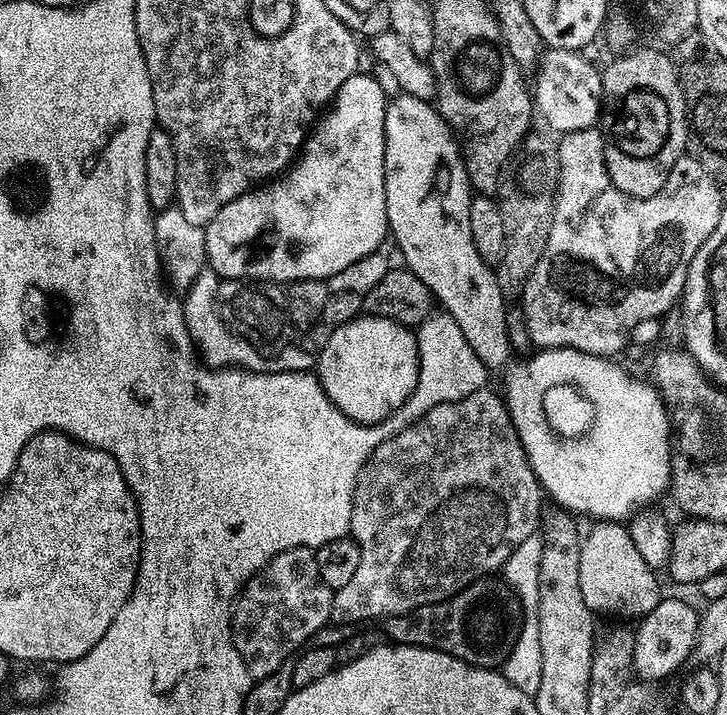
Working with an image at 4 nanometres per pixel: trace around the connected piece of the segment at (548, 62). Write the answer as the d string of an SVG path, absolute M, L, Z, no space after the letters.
M548 48L540 56L538 67L535 69L536 81L531 81L530 84L535 115L539 119L541 116L556 134L597 127L602 116L600 74L601 69L579 51Z

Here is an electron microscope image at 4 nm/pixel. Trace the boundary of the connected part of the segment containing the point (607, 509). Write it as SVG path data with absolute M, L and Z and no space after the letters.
M403 94L393 95L388 101L388 109L386 109L386 122L384 123L384 189L386 190L386 214L388 215L388 231L391 239L396 239L395 247L404 256L404 263L409 272L413 272L418 278L422 278L425 284L434 297L435 303L439 305L443 311L454 318L454 322L458 322L458 326L462 330L462 334L466 334L466 342L470 342L470 350L474 350L474 354L478 354L478 358L484 364L485 368L495 370L495 368L504 368L504 388L502 387L502 395L504 404L508 407L510 418L514 422L514 430L518 434L518 438L522 442L522 446L526 450L526 458L530 462L530 466L534 470L534 474L538 478L543 495L552 499L551 503L555 507L562 508L566 512L571 512L577 517L593 516L592 520L599 521L615 521L624 522L629 518L636 516L641 510L647 509L660 494L669 489L669 480L667 475L667 447L665 445L665 431L670 427L668 420L668 412L666 401L663 396L656 390L656 385L649 382L647 379L639 380L636 376L631 376L626 369L620 364L615 364L617 361L612 358L603 356L591 356L585 352L579 352L573 348L545 348L536 350L527 358L514 358L508 364L508 359L514 356L514 351L510 342L507 340L506 332L506 298L502 294L502 290L496 281L496 274L493 265L487 264L486 261L478 254L478 250L474 246L474 234L470 234L470 202L474 195L474 189L468 183L468 172L464 168L464 158L462 155L461 145L458 143L457 137L454 135L451 128L448 127L444 117L429 101L422 98L414 98L413 96L405 96Z

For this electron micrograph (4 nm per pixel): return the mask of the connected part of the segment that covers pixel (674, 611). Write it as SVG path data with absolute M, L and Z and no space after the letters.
M661 598L654 610L635 625L632 638L632 671L645 682L664 680L679 670L696 649L700 612L684 600Z

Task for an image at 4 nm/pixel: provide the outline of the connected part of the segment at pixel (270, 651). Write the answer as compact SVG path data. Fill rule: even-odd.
M291 548L272 556L244 583L232 606L230 627L232 644L253 681L274 674L282 662L292 660L309 643L307 640L331 621L333 595L334 590L322 582L315 551L310 548Z

